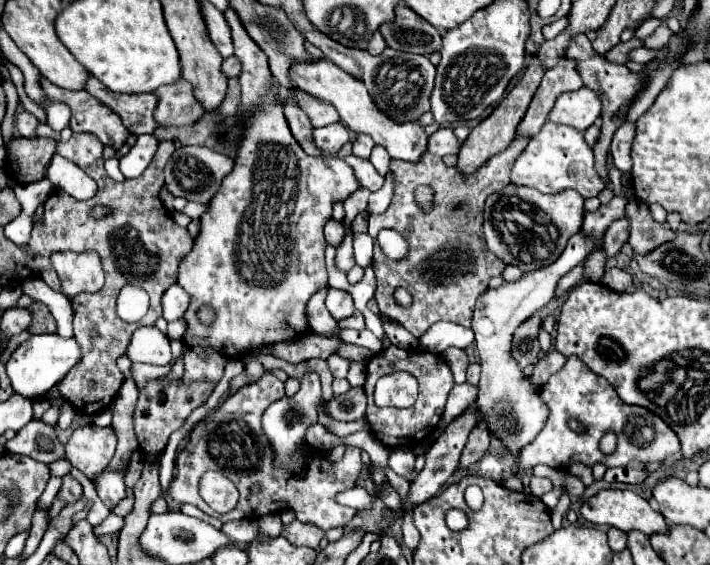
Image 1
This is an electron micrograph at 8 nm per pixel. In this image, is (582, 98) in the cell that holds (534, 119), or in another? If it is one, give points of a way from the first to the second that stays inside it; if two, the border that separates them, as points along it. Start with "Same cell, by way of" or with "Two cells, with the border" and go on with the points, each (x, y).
Two cells, with the border (548, 120), (549, 113), (553, 110), (555, 103), (563, 93), (577, 91), (577, 89), (581, 89), (584, 86)

